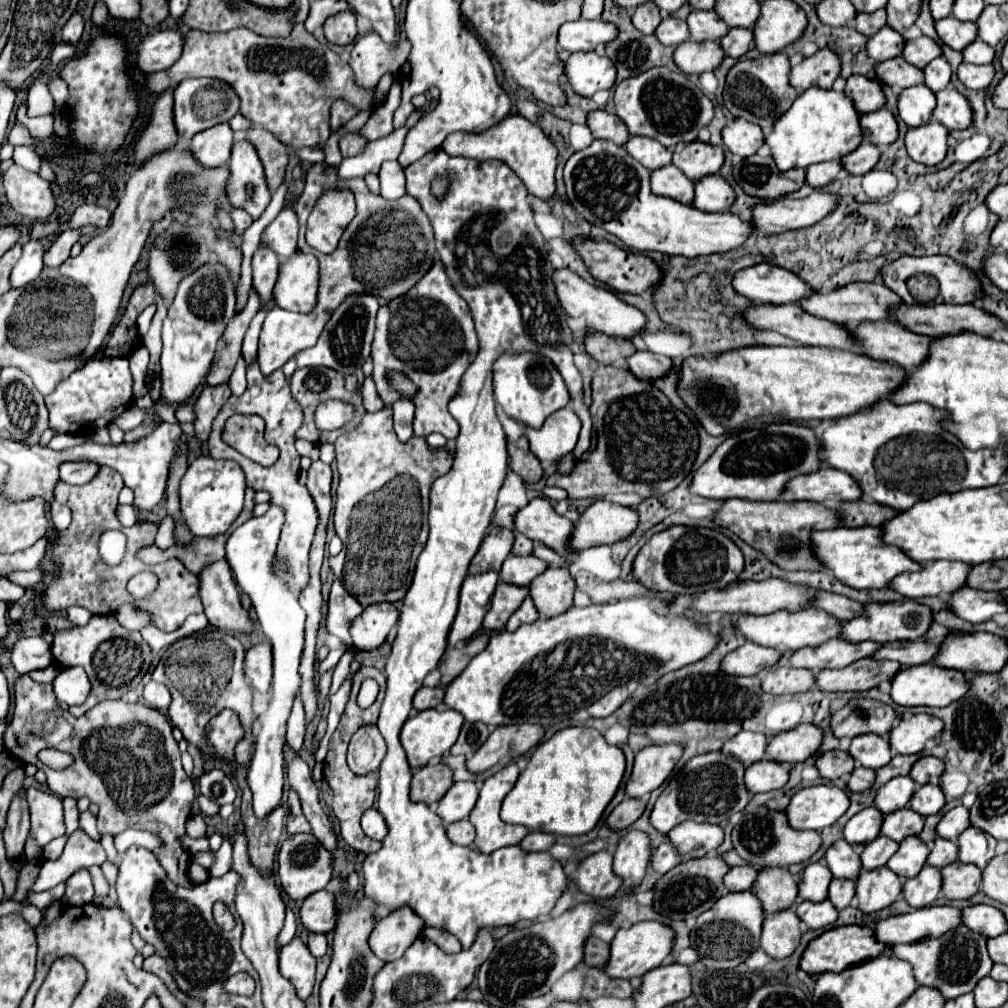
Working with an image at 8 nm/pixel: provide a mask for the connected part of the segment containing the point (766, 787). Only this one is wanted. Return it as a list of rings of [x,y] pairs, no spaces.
[[[762,759],[758,763],[752,763],[746,767],[746,773],[744,773],[746,789],[752,795],[780,789],[788,781],[788,771],[790,771],[790,765],[780,765],[770,759]]]

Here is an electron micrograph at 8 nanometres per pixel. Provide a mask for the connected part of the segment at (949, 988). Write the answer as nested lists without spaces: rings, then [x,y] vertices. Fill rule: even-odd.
[[[964,925],[952,929],[950,933],[944,933],[942,937],[934,937],[910,945],[894,945],[892,955],[912,965],[914,979],[918,985],[938,989],[944,999],[954,999],[958,995],[970,993],[976,987],[976,983],[982,977],[986,977],[992,969],[992,959],[988,957],[986,951],[986,939]]]

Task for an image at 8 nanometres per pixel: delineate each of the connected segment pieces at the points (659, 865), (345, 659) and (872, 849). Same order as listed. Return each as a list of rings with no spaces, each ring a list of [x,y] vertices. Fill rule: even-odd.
[[[662,843],[658,849],[654,849],[652,859],[650,859],[650,867],[658,873],[664,875],[668,873],[672,867],[676,867],[678,863],[682,863],[682,857],[678,855],[678,851],[668,843]]]
[[[344,653],[342,659],[338,661],[338,665],[334,667],[334,673],[332,673],[332,685],[330,685],[330,695],[334,695],[340,685],[348,679],[350,675],[350,661],[352,661],[352,653]]]
[[[880,835],[876,837],[872,843],[864,845],[864,851],[860,853],[860,859],[862,859],[862,869],[870,871],[870,869],[878,869],[878,867],[884,867],[886,861],[896,853],[898,849],[898,843]]]

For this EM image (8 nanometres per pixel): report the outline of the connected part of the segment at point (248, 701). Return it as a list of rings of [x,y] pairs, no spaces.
[[[212,631],[206,637],[192,635],[170,645],[160,659],[160,665],[152,673],[152,679],[164,683],[172,695],[168,717],[184,733],[184,737],[202,751],[204,761],[210,759],[210,755],[206,753],[212,753],[204,739],[204,727],[208,719],[218,715],[224,707],[234,709],[240,715],[240,721],[246,729],[246,737],[236,747],[236,761],[240,765],[246,765],[252,757],[254,747],[252,723],[256,721],[256,715],[252,711],[252,691],[242,673],[242,661],[244,661],[242,643],[228,633]]]

